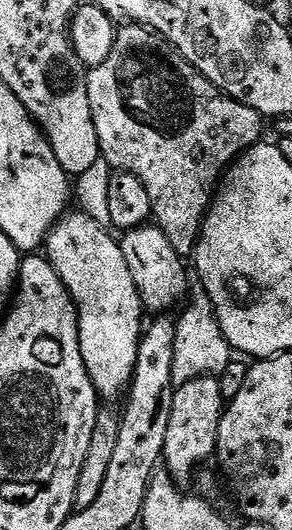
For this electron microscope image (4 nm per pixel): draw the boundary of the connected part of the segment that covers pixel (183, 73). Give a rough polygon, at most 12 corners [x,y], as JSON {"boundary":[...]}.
{"boundary":[[128,23],[87,70],[100,155],[188,259],[258,111]]}

